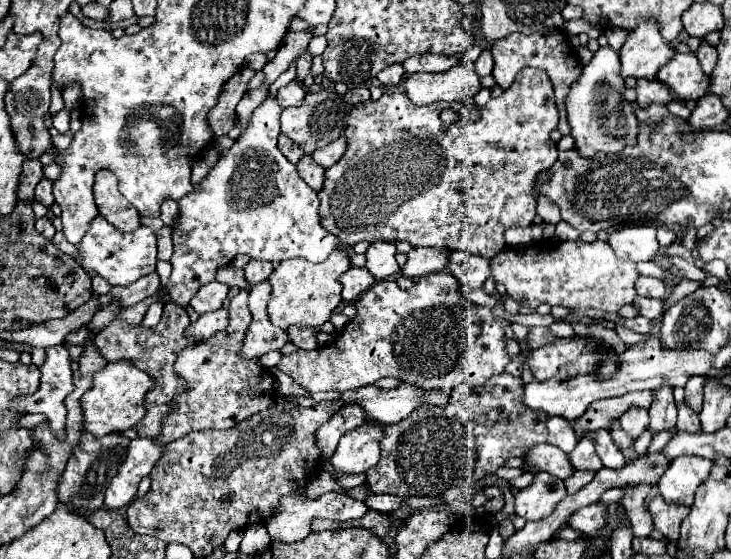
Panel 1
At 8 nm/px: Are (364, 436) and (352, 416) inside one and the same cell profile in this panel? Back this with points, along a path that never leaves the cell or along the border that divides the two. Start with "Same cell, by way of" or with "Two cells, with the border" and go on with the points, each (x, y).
Two cells, with the border (330, 460), (340, 440), (346, 434), (360, 427), (361, 423), (365, 421)

